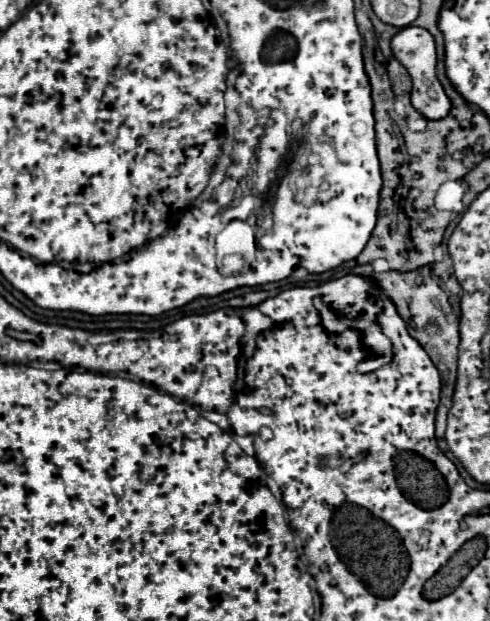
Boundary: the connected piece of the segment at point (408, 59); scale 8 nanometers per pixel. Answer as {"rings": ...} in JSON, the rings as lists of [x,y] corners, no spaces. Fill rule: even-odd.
{"rings":[[[401,28],[393,40],[391,40],[391,50],[393,56],[407,68],[407,72],[411,74],[412,90],[411,103],[415,106],[415,110],[419,110],[425,118],[429,120],[439,120],[445,118],[449,114],[451,108],[451,100],[447,98],[447,94],[443,92],[443,86],[439,84],[436,76],[436,44],[433,36],[423,30],[423,28]]]}

